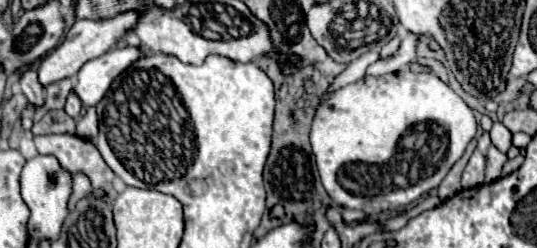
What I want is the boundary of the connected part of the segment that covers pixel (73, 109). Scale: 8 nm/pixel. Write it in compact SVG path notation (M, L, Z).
M74 89L70 91L70 95L68 95L68 99L66 99L66 107L64 107L64 109L66 109L66 113L68 113L70 117L74 117L74 119L80 115L82 101L80 101L80 99L78 99L78 95L74 93Z

